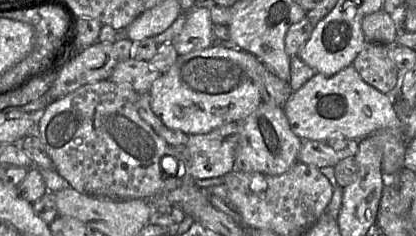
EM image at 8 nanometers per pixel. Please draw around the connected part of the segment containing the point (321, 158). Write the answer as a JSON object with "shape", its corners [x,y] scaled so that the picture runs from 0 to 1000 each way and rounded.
{"shape":[[[805,585],[728,597],[716,686],[757,708],[805,708],[832,669],[851,669],[861,644],[861,593]]]}

